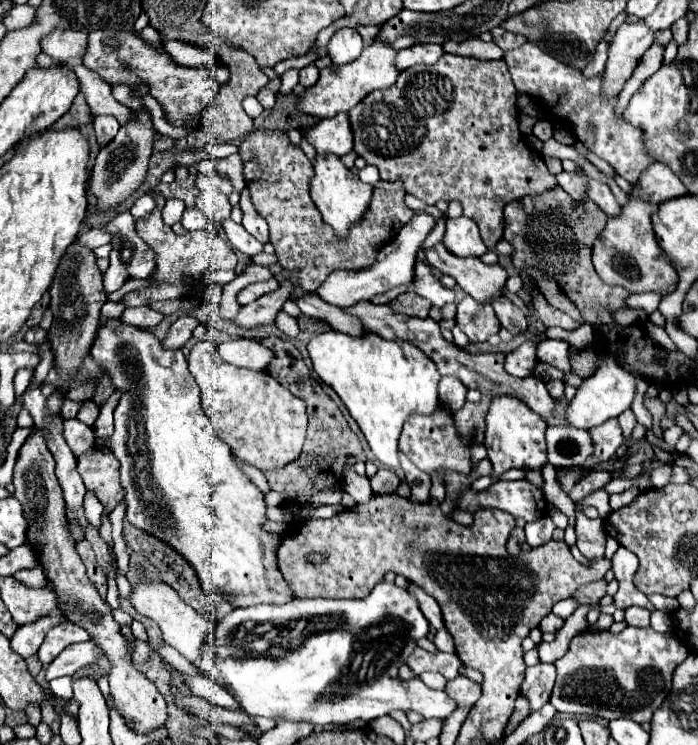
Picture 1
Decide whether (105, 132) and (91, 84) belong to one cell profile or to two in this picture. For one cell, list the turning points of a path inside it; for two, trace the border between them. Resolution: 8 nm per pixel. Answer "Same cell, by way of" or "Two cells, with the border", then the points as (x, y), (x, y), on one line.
Two cells, with the border (94, 116), (115, 116), (115, 119), (118, 119), (118, 122), (121, 125)

